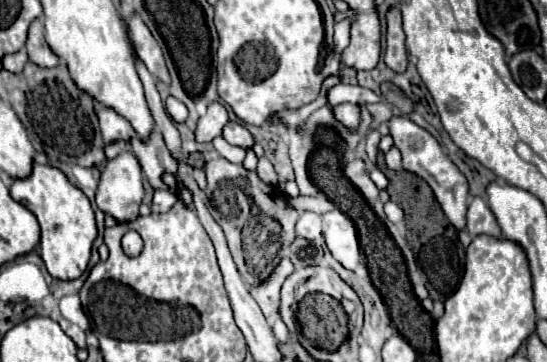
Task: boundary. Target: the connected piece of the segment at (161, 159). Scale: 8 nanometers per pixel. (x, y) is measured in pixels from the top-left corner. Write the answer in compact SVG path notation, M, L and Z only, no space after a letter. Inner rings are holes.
M153 132L147 142L141 142L139 138L131 140L131 150L135 158L141 164L143 174L151 182L153 188L165 190L167 186L161 180L163 172L173 172L177 174L177 160L171 156L169 148L163 142L163 136L159 132Z

